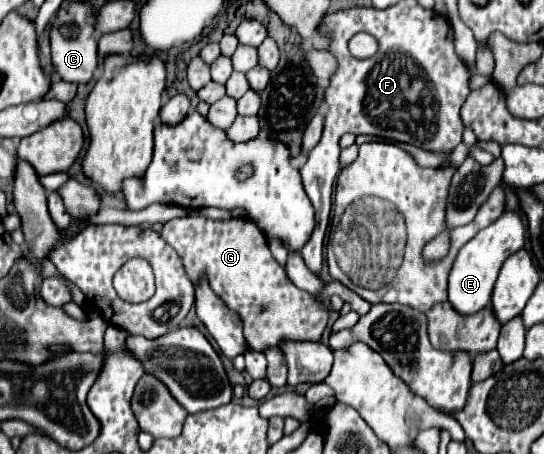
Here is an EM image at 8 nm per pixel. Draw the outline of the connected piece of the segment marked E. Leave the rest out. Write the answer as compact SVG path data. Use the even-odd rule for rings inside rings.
M503 212L499 220L495 220L491 226L483 228L473 240L469 240L457 254L451 274L449 274L449 302L451 306L463 314L471 316L475 312L481 312L491 302L493 284L499 276L499 270L503 262L513 256L513 252L519 252L525 244L525 228L515 212Z

